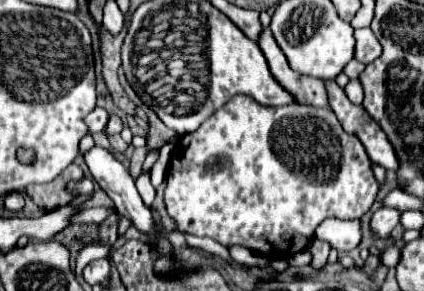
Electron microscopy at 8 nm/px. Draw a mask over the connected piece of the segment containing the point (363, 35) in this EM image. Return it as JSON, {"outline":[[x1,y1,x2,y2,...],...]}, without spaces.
{"outline":[[355,29,355,59,361,63,371,63,381,55,381,45,371,29]]}

